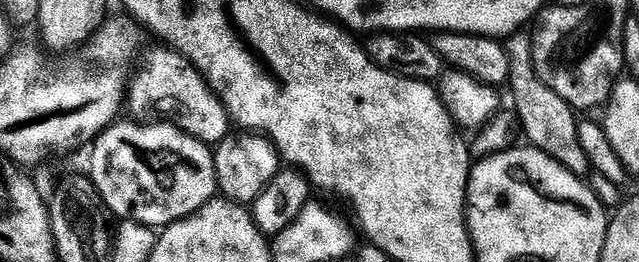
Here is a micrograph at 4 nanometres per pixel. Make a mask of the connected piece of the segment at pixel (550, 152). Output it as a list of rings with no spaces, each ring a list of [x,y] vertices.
[[[524,32],[508,35],[506,39],[506,49],[508,51],[508,63],[510,64],[507,85],[509,87],[512,86],[512,102],[516,105],[514,114],[518,119],[518,126],[522,134],[522,129],[524,129],[525,136],[532,141],[529,143],[531,143],[535,149],[541,150],[543,154],[553,158],[560,166],[565,166],[575,178],[587,179],[589,175],[593,173],[593,169],[590,160],[586,160],[586,152],[582,152],[577,111],[573,110],[572,105],[566,100],[562,100],[562,96],[558,96],[558,92],[546,88],[546,84],[542,84],[542,80],[538,80],[536,69],[532,64],[534,46],[532,47],[531,40],[524,35]]]

